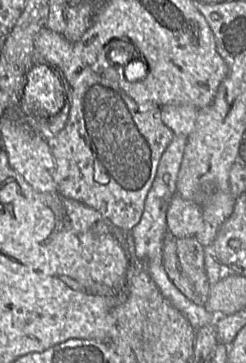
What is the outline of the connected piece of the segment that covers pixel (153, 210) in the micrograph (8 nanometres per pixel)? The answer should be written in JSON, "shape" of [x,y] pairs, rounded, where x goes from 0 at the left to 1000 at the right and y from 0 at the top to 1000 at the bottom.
{"shape":[[[707,375],[675,413],[663,419],[618,515],[598,537],[581,590],[569,612],[528,636],[545,669],[553,705],[589,722],[593,744],[638,788],[654,810],[679,824],[724,857],[732,857],[776,890],[793,906],[833,898],[874,895],[898,865],[874,865],[846,857],[833,840],[801,840],[756,821],[687,769],[663,733],[663,658],[671,650],[671,601],[683,562],[699,543],[720,534],[720,485],[740,446],[760,377]]]}

